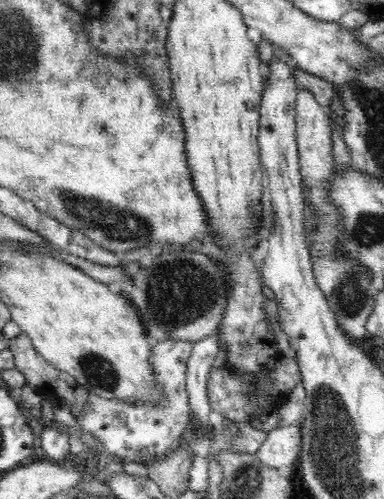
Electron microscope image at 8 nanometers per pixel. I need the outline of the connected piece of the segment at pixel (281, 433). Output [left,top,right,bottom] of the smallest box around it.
[257,427,301,478]

